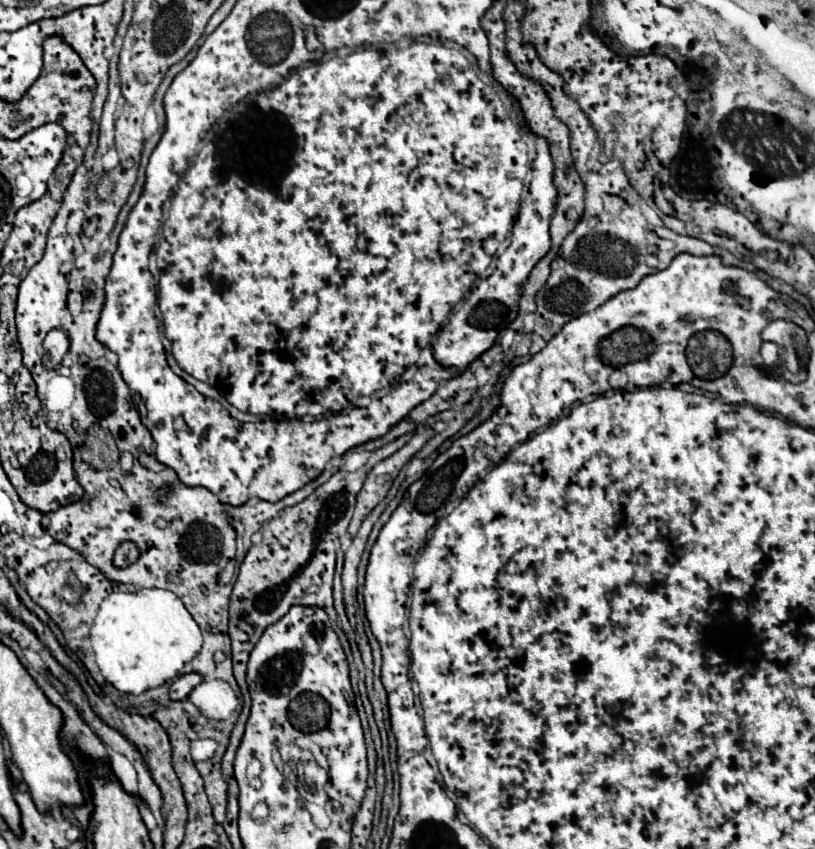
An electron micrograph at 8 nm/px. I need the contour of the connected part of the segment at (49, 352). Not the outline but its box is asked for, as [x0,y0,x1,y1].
[44,329,70,369]

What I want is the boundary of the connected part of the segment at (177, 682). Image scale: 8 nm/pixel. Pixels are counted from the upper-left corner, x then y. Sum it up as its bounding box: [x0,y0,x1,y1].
[170,673,202,701]

